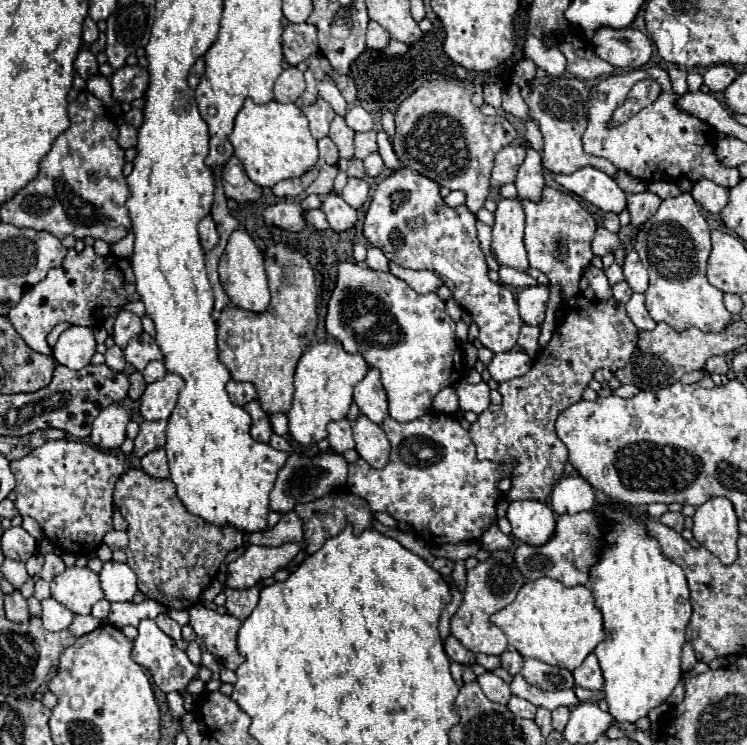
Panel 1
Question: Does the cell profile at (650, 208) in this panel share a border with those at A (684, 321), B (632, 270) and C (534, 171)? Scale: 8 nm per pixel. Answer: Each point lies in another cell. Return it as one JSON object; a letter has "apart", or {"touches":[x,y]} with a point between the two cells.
{"A":{"touches":[652,216]},"B":"apart","C":"apart"}

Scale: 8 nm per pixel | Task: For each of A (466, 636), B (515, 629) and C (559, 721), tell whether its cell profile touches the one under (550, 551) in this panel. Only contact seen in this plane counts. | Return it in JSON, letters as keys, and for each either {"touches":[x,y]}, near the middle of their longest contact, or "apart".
{"A":{"touches":[518,566]},"B":{"touches":[558,581]},"C":"apart"}

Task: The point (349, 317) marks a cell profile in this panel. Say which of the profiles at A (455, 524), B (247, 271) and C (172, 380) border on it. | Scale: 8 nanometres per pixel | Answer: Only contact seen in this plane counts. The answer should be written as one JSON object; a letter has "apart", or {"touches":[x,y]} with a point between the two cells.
{"A":{"touches":[408,421]},"B":"apart","C":"apart"}

